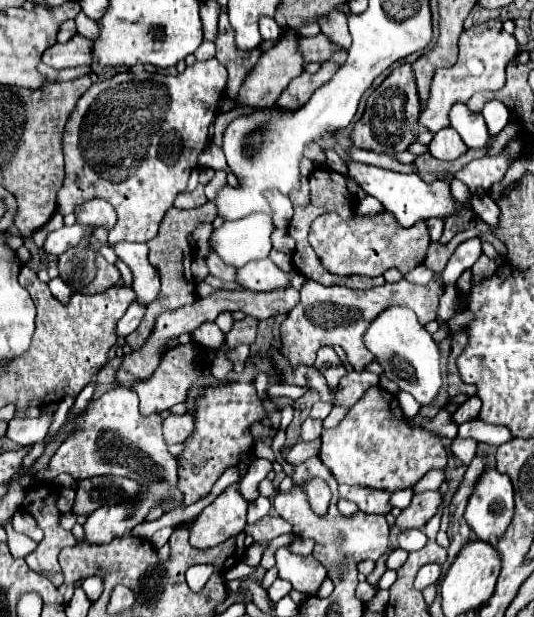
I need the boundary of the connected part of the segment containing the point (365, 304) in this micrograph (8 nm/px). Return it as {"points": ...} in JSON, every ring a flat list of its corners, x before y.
{"points":[[403,278,397,284,385,284,371,290,353,290,349,286,337,286,337,284,323,286,323,284,305,280,299,292,301,292,299,304,289,312,289,316,281,324,283,346,279,348,279,352,285,354,285,358,289,358,293,364,313,364,319,348,341,346,353,370,361,372,367,368,367,364,375,360,373,354,365,348,363,336,365,336,365,330,371,326,371,322,381,314,381,310,387,310,391,306,411,308,417,314,419,324,425,326,427,322,437,318,435,310,443,294,443,286,435,280,431,280,425,286,419,286]]}

